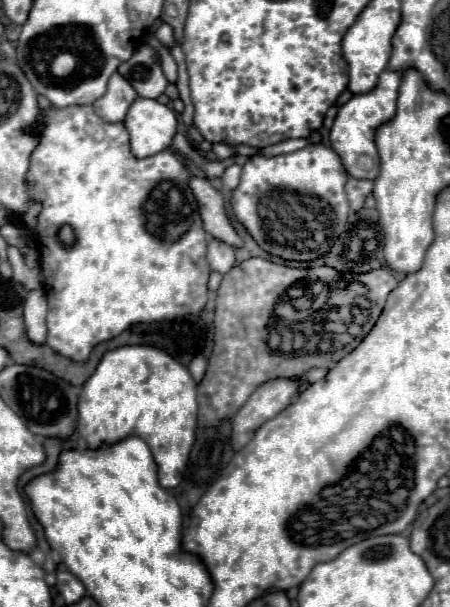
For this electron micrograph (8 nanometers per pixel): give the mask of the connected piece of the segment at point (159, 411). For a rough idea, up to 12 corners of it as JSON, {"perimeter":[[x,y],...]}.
{"perimeter":[[150,345],[104,353],[78,397],[90,449],[142,437],[180,483],[196,381]]}

